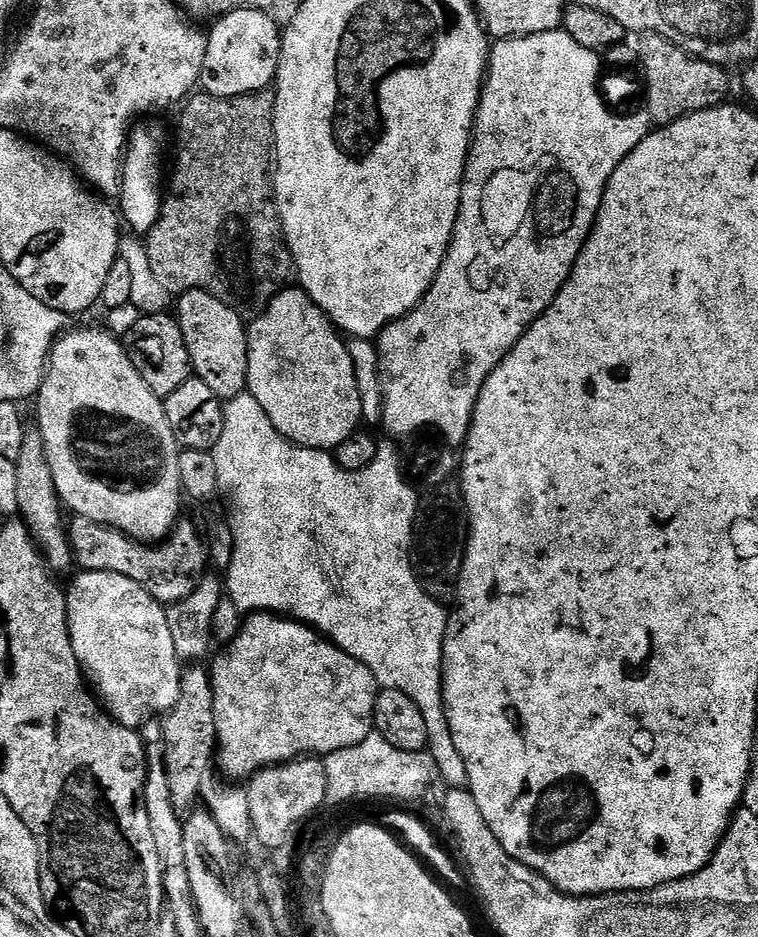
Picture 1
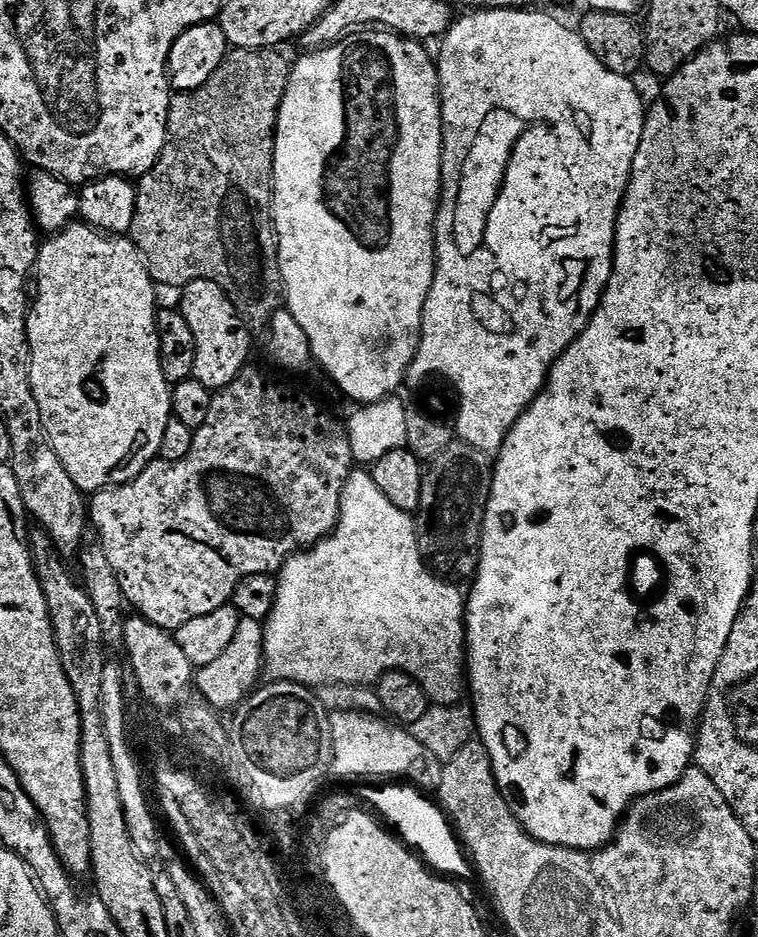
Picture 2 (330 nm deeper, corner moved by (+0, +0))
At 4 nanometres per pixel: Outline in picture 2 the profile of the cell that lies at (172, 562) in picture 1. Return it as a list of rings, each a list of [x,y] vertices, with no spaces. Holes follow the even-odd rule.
[[[245,366],[234,378],[234,382],[228,387],[219,389],[212,397],[210,406],[210,418],[206,418],[206,426],[202,426],[193,435],[192,449],[186,458],[178,462],[166,462],[155,459],[151,464],[138,474],[130,482],[120,484],[116,488],[103,488],[100,492],[91,493],[88,506],[91,527],[96,528],[100,535],[98,544],[104,548],[106,558],[112,565],[114,574],[117,575],[118,585],[124,591],[124,599],[129,605],[132,604],[137,613],[145,616],[154,626],[175,630],[186,626],[193,618],[202,618],[202,614],[210,614],[218,610],[223,604],[229,603],[239,583],[244,578],[254,574],[279,573],[280,567],[306,548],[319,543],[325,536],[329,536],[336,529],[336,523],[340,520],[340,507],[342,506],[342,494],[348,481],[348,476],[354,471],[354,461],[350,450],[350,438],[348,429],[343,423],[340,424],[315,400],[304,392],[295,392],[284,384],[275,384],[267,380],[258,369],[253,366]]]

